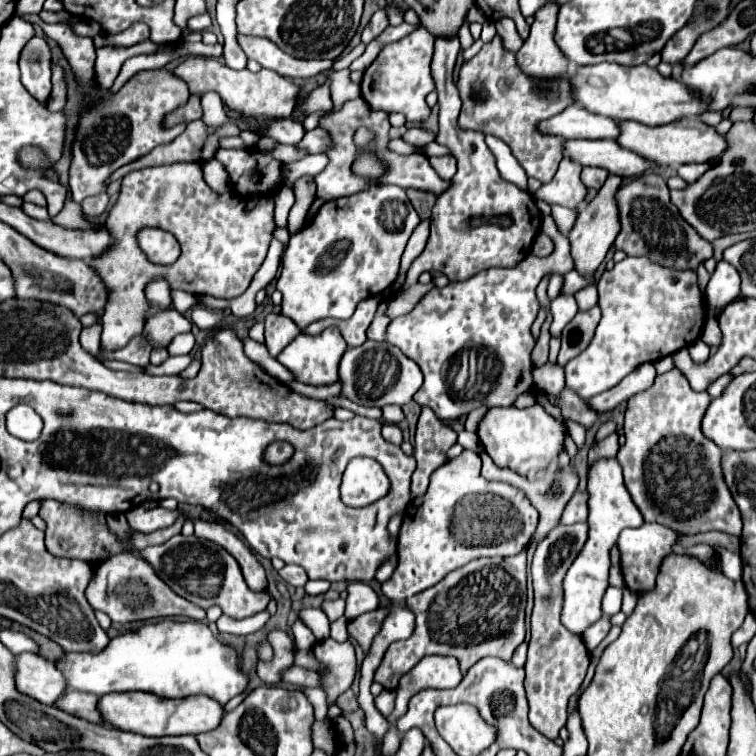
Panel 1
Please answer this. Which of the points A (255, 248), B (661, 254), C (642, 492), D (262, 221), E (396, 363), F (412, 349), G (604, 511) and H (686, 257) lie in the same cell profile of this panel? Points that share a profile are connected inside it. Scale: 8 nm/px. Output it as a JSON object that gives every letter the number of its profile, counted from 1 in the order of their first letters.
{"A":1,"B":2,"C":3,"D":1,"E":4,"F":5,"G":6,"H":2}

